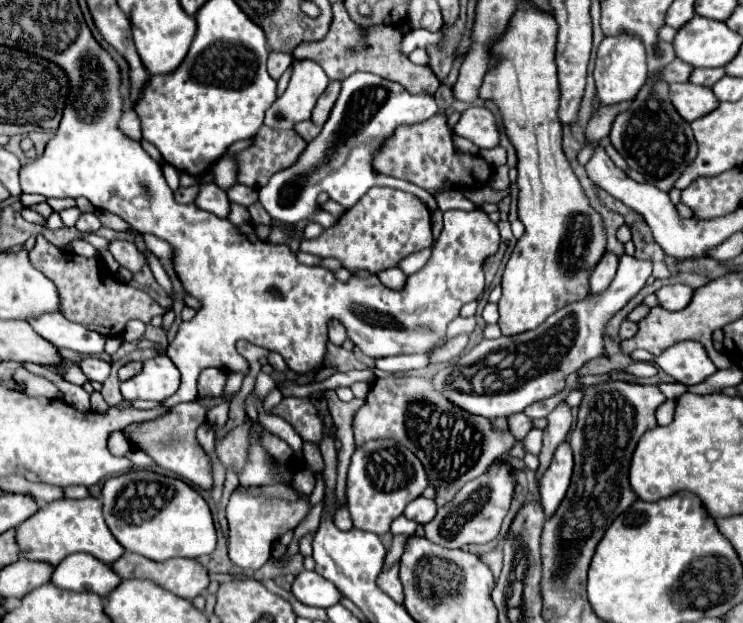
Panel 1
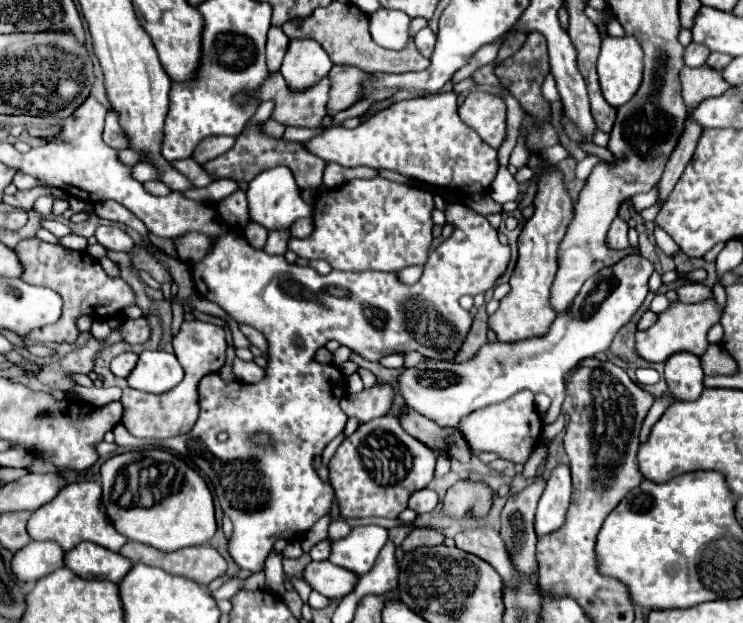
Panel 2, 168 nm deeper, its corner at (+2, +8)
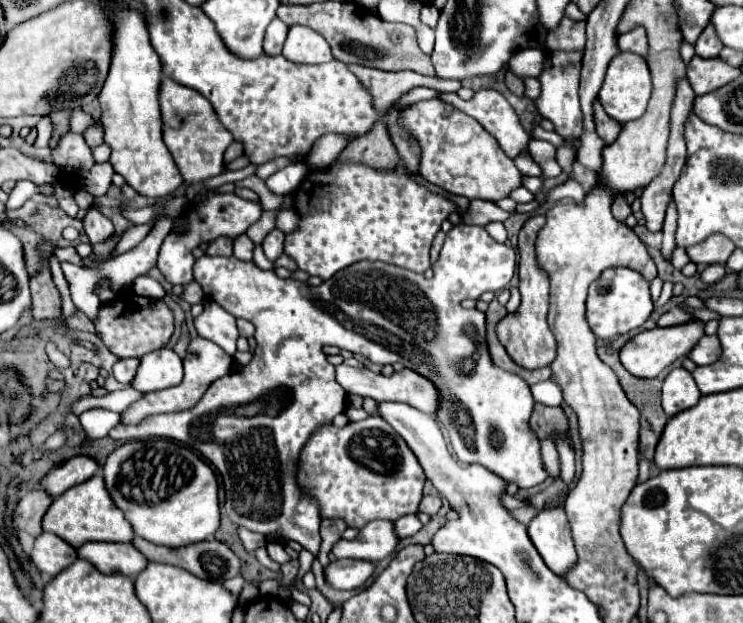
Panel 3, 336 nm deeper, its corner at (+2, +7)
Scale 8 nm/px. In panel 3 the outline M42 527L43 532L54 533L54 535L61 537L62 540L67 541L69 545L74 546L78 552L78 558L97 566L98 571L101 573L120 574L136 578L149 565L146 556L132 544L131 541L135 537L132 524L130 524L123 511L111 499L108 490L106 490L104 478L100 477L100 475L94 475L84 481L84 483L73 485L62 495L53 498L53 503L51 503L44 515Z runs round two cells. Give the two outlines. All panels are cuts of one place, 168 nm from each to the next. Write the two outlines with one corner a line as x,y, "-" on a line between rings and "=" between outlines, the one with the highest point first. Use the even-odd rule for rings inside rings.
94,475
90,479
73,485
66,492
53,498
42,521
43,532
54,533
69,545
79,549
84,543
89,542
131,542
135,533
130,521
111,499
106,490
104,478
=
89,542
77,549
78,558
89,561
104,574
136,578
149,565
148,559
132,542

